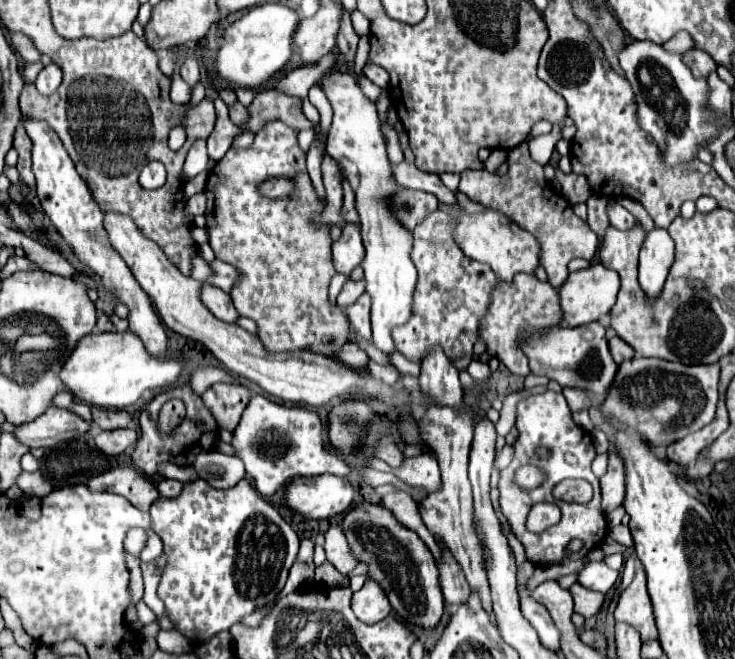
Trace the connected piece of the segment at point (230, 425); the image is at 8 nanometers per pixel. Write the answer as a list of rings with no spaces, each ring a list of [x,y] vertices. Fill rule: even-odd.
[[[215,383],[201,395],[205,407],[215,415],[217,425],[229,431],[237,427],[241,413],[249,403],[249,397],[251,393],[247,387],[227,383]]]

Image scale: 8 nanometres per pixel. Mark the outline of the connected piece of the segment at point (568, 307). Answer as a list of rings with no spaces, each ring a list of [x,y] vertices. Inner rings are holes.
[[[593,263],[587,269],[569,273],[567,281],[559,287],[559,299],[561,299],[561,311],[563,311],[563,323],[561,325],[579,327],[579,325],[601,319],[615,305],[617,291],[619,291],[619,275],[611,269],[605,269],[601,263]]]

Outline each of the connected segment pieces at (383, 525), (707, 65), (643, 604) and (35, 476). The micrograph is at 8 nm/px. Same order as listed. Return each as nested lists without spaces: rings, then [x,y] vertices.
[[[365,501],[347,511],[341,527],[351,543],[351,551],[355,551],[355,559],[367,565],[367,577],[383,587],[393,611],[413,625],[435,627],[443,615],[445,603],[439,585],[439,569],[419,535],[401,525],[383,505]]]
[[[699,49],[685,51],[683,59],[691,67],[691,73],[695,73],[699,79],[707,79],[709,73],[713,73],[717,69],[717,65],[711,59],[711,55],[707,55],[705,51],[699,51]]]
[[[637,565],[633,583],[619,597],[619,603],[615,609],[615,621],[635,627],[639,631],[643,643],[657,639],[653,607],[651,607],[651,599],[647,595],[647,577],[645,577],[645,571],[641,565]]]
[[[41,471],[35,473],[21,473],[17,479],[17,487],[25,493],[25,495],[37,495],[37,497],[45,497],[51,493],[51,483],[47,479],[43,479]]]

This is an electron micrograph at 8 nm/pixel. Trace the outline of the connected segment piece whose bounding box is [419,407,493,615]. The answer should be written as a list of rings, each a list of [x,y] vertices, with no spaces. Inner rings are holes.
[[[431,407],[431,411],[425,411],[423,415],[419,415],[419,419],[423,419],[423,439],[427,439],[427,443],[433,445],[441,469],[441,489],[427,495],[419,503],[419,513],[427,529],[433,535],[441,537],[441,541],[451,549],[455,559],[461,563],[469,585],[479,591],[485,611],[493,615],[489,583],[487,583],[485,569],[481,565],[481,549],[473,531],[473,499],[471,499],[471,483],[467,479],[469,451],[471,451],[473,425],[475,425],[473,417],[465,407],[461,407],[459,411],[453,411],[449,407]]]

